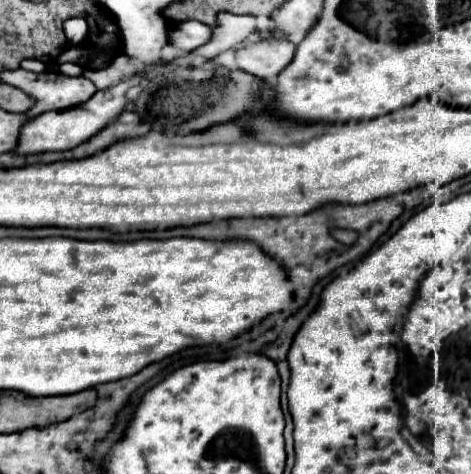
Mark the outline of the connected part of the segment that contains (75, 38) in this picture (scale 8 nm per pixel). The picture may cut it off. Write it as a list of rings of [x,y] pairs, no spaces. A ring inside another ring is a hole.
[[[69,18],[63,24],[63,30],[65,30],[65,36],[67,36],[69,44],[79,46],[87,36],[87,22],[83,18]]]

